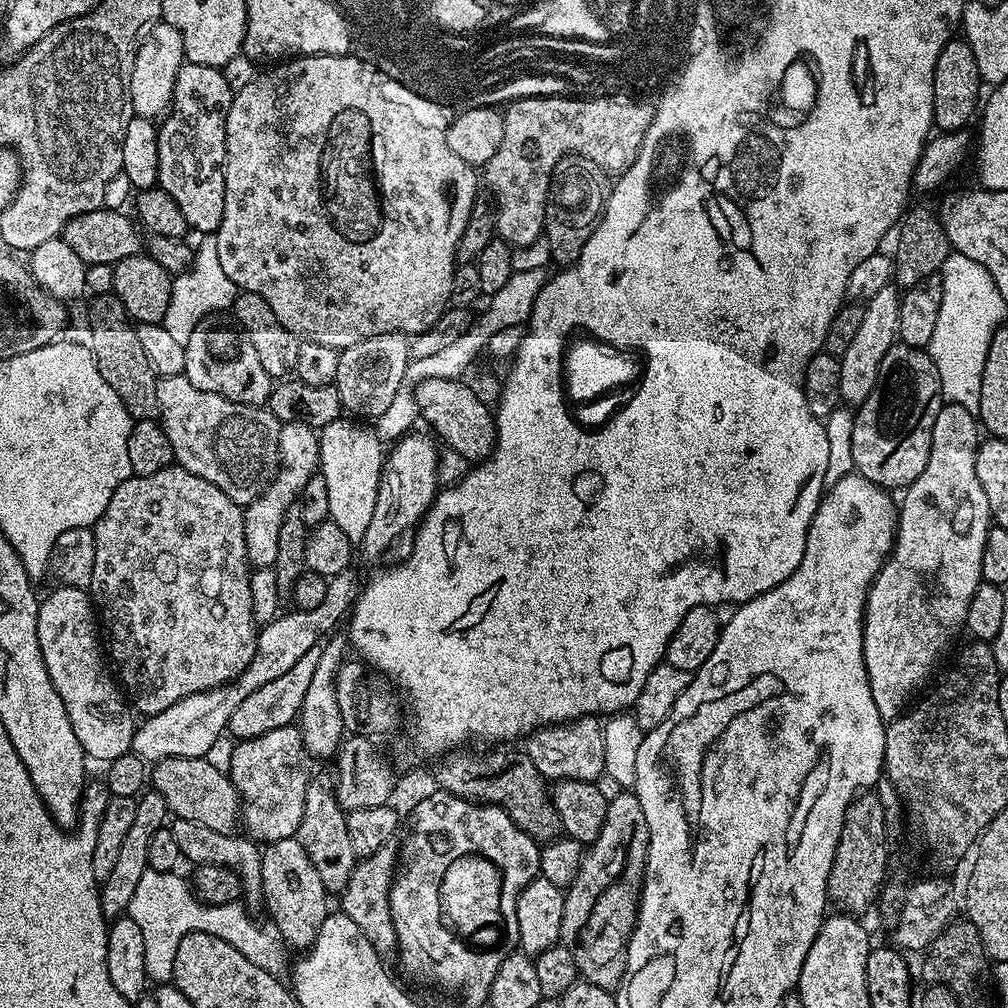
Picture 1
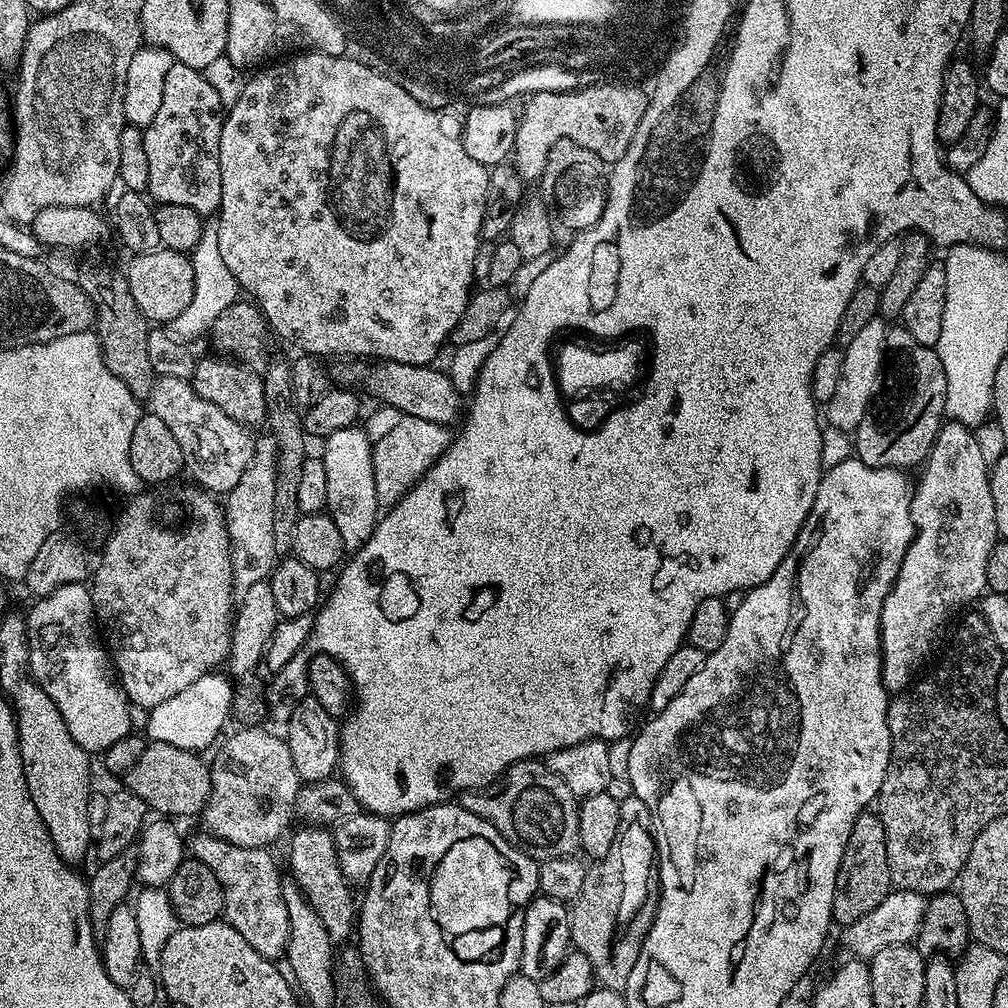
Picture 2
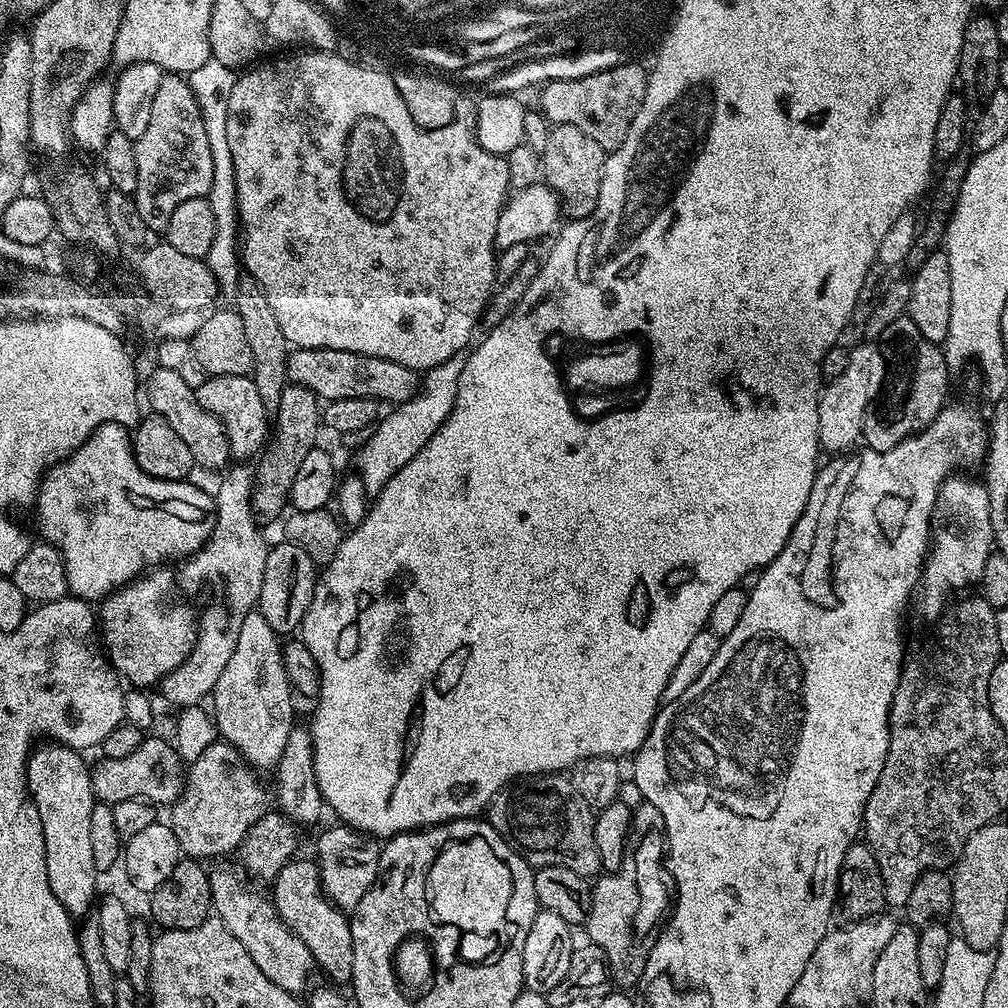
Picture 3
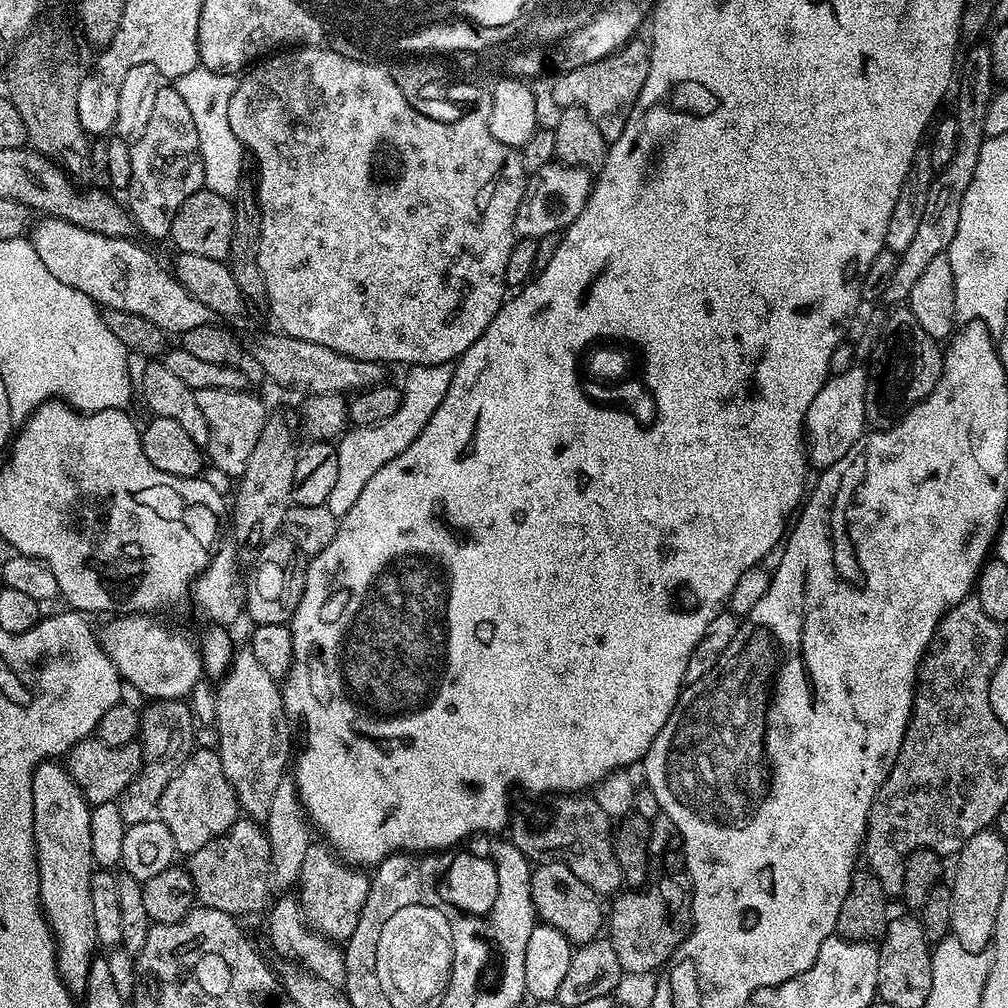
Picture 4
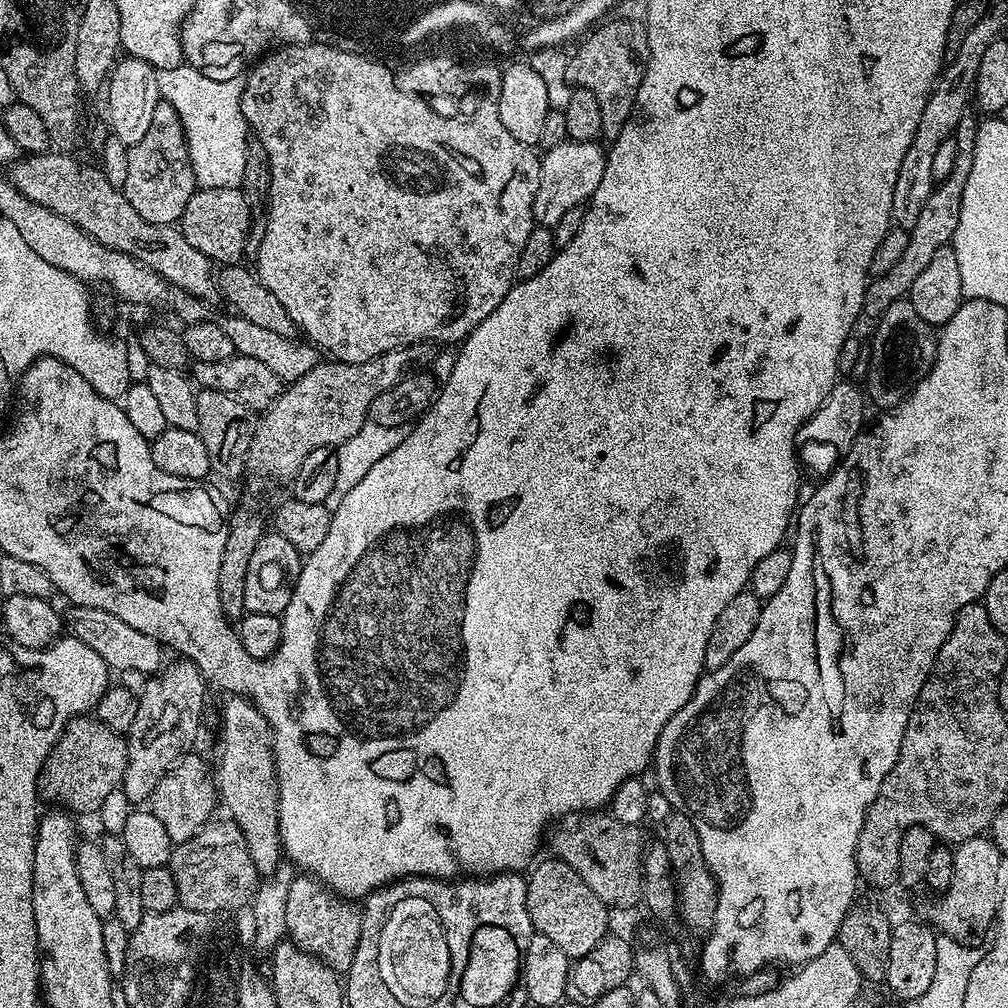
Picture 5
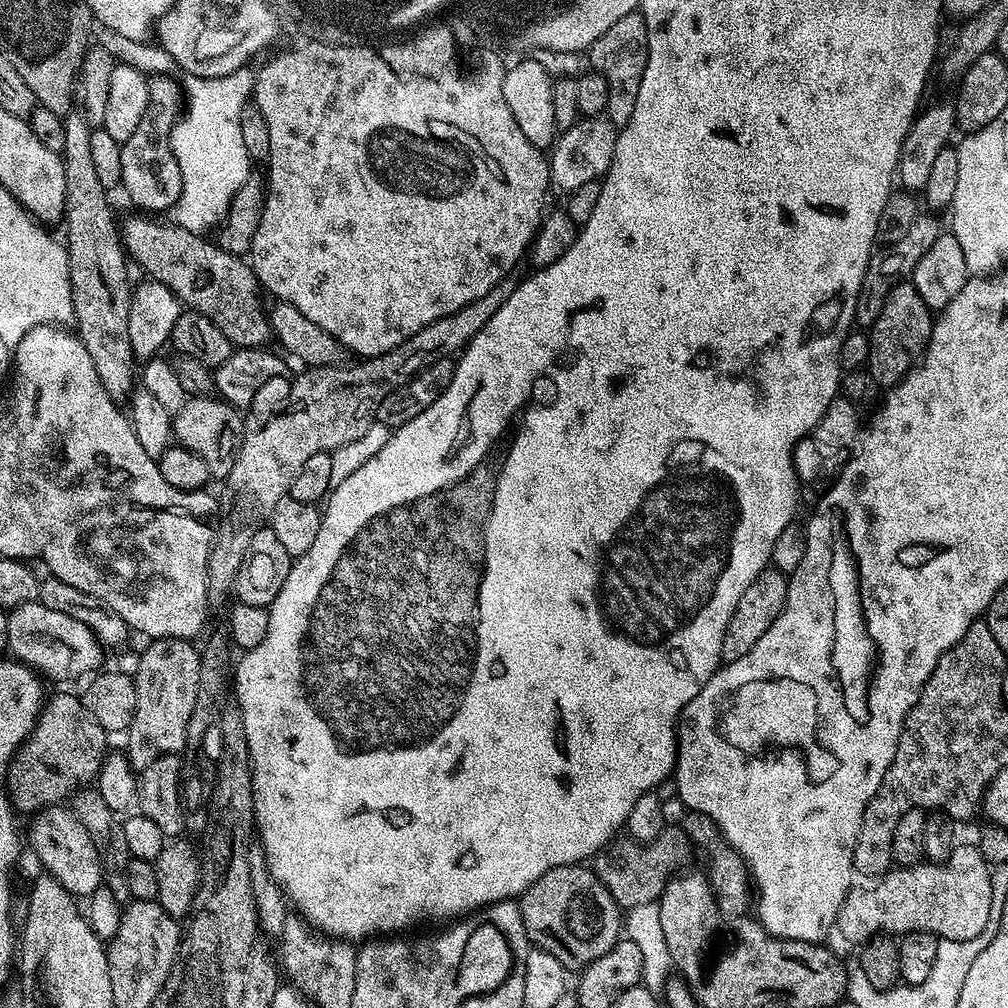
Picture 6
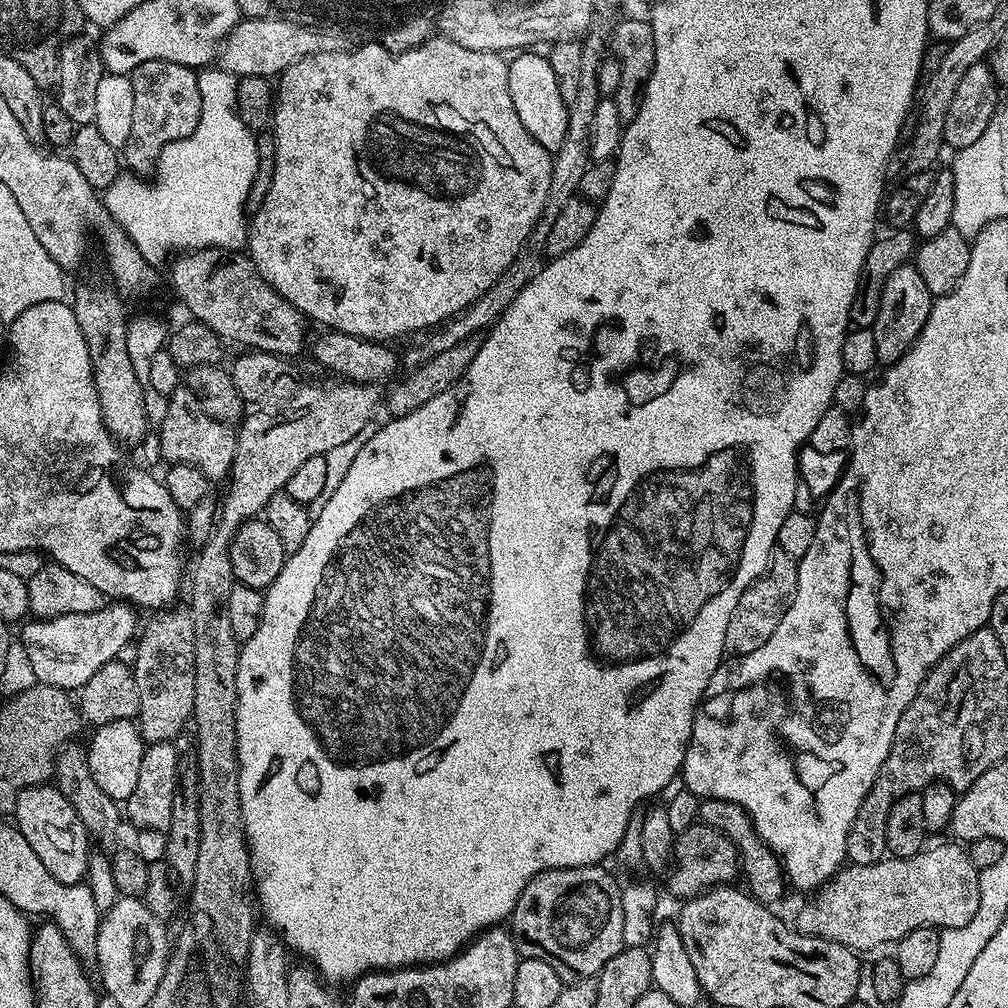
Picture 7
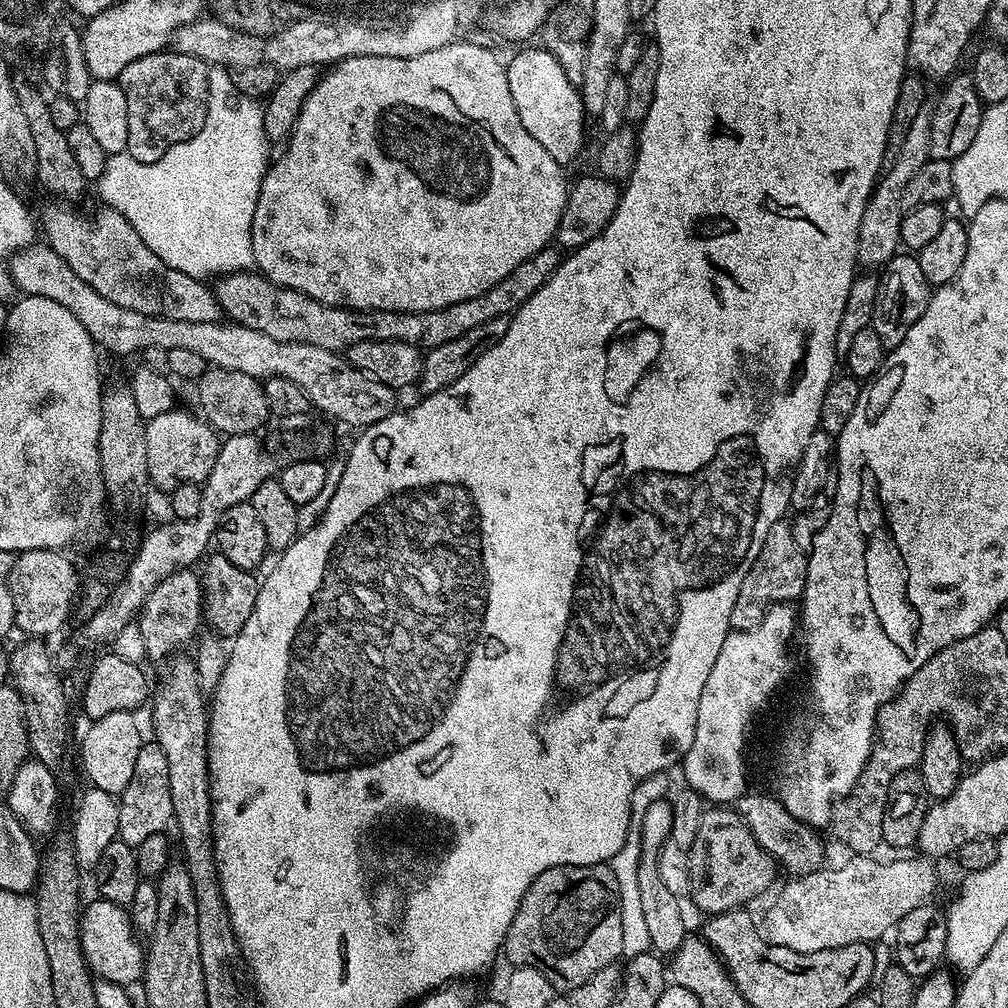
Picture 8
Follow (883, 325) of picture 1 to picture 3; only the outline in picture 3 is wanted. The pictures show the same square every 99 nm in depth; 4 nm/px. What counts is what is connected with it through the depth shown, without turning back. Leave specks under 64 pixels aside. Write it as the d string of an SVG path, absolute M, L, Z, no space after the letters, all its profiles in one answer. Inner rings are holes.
M875 343L860 344L849 351L846 370L842 370L838 378L827 381L819 395L818 406L818 434L820 447L825 453L847 453L853 447L851 444L861 439L866 410L879 397L880 390L884 387L885 371L884 355L880 353L879 347Z

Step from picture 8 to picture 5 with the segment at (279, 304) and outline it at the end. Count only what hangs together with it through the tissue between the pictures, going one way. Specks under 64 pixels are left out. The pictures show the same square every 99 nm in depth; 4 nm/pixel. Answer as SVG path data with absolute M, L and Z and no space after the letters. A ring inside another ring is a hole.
M49 150L37 156L21 155L11 165L10 179L19 192L26 194L26 198L30 198L30 202L38 202L38 206L46 206L50 210L54 210L54 214L62 214L62 218L77 224L86 235L96 239L103 248L118 250L122 254L132 256L138 262L150 266L150 270L158 273L167 284L173 284L174 287L182 289L186 294L197 296L199 300L211 301L212 295L214 297L217 295L218 276L214 271L212 261L206 258L206 254L194 250L194 246L190 246L190 242L186 242L186 238L182 238L179 227L171 224L146 222L146 218L142 218L138 214L138 210L134 210L134 206L130 206L123 191L110 186L110 182L104 177L104 173L100 171L99 167L86 168L79 164L72 154L65 154L60 150Z

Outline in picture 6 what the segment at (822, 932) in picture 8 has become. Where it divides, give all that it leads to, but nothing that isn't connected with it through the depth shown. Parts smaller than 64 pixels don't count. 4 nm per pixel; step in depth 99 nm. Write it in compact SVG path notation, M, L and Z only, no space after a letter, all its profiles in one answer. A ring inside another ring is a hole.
M957 843L950 854L947 864L921 862L907 866L896 866L879 877L869 888L853 887L840 907L838 932L848 940L867 942L873 936L881 934L907 934L909 932L930 932L941 940L969 940L975 936L984 936L984 927L993 923L990 914L992 905L992 868L982 858L975 843Z

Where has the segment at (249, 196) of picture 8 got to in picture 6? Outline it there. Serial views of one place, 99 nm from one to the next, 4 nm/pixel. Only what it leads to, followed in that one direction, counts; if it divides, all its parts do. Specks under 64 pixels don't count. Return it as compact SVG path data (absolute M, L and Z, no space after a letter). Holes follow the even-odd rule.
M245 66L234 70L234 74L218 78L183 77L182 91L186 97L186 111L172 127L166 143L174 150L174 158L178 158L178 170L182 170L182 194L171 208L170 216L174 223L191 232L204 234L209 231L207 228L215 229L227 217L234 194L238 194L238 190L248 181L250 161L242 142L240 119L256 86L256 72L250 69L251 67Z

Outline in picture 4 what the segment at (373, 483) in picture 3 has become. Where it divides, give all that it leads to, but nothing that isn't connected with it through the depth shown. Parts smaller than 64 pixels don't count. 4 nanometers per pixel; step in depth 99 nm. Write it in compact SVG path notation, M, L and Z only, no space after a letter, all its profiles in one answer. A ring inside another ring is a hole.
M413 364L407 369L402 383L400 409L390 418L382 418L377 424L361 424L352 426L339 437L336 444L338 454L338 479L334 481L334 490L330 490L328 509L336 517L345 516L358 502L358 494L366 487L366 482L390 462L390 458L398 458L402 450L422 434L422 430L430 422L434 410L442 406L442 398L446 398L446 390L452 385L452 364Z

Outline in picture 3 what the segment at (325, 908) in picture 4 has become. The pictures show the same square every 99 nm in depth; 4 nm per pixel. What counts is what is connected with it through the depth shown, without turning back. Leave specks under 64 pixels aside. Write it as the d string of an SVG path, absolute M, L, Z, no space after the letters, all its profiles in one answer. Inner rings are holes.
M336 822L316 840L316 856L314 863L320 872L320 884L329 900L338 908L354 910L362 898L366 898L366 890L376 884L376 876L380 872L380 854L382 848L377 837L350 828L343 822Z

